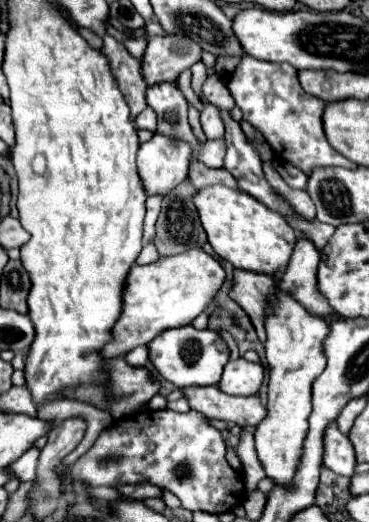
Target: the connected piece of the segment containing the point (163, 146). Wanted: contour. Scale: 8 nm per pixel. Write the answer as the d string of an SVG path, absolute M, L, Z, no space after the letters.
M159 132L139 146L137 166L147 194L167 194L189 174L191 146L181 138Z

